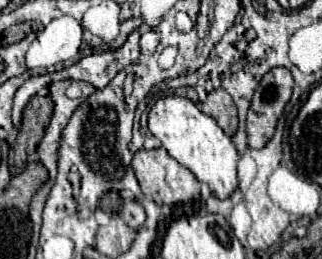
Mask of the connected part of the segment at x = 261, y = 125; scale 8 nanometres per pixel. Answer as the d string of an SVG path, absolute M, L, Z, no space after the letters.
M285 67L271 69L259 83L249 115L247 115L247 139L251 149L261 149L273 137L279 117L293 93L293 77Z

